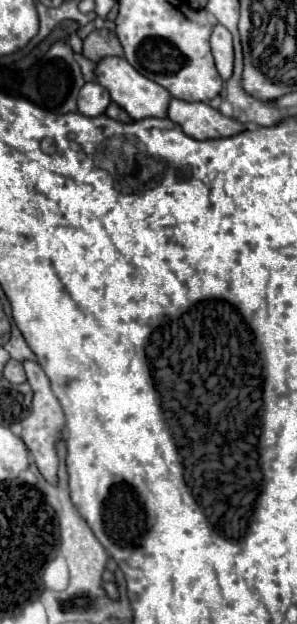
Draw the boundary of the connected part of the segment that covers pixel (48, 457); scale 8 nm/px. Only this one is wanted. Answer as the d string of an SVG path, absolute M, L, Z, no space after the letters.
M25 360L23 362L23 368L25 368L25 374L27 374L27 382L31 384L35 396L33 396L33 414L25 416L23 418L23 442L27 444L39 472L49 480L49 482L57 482L57 452L55 452L55 438L63 432L63 412L61 412L61 406L59 406L59 400L55 398L55 394L51 392L51 386L49 386L49 378L45 376L45 372L41 370L41 366L37 362L31 362L31 360Z

